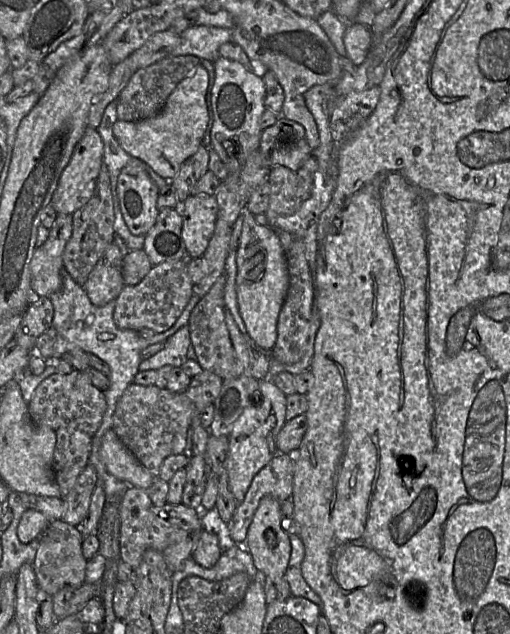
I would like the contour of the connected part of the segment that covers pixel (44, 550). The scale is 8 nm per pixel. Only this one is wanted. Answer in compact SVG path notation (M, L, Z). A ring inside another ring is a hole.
M50 521L40 537L40 543L33 562L33 568L39 589L53 596L65 586L74 590L85 583L87 560L82 554L83 536L79 529L64 521Z

